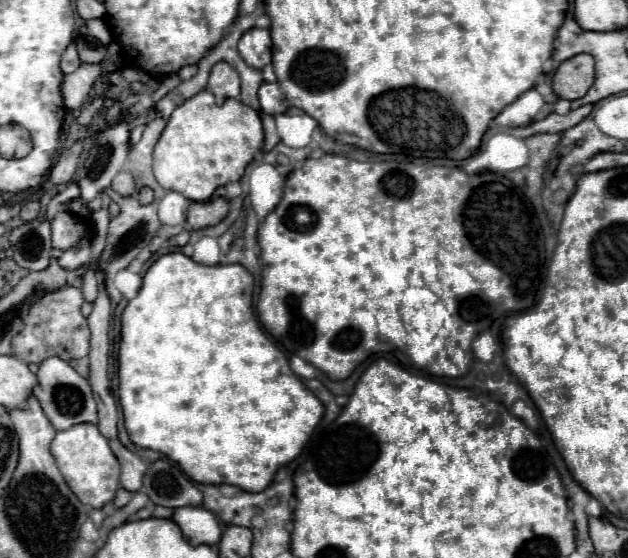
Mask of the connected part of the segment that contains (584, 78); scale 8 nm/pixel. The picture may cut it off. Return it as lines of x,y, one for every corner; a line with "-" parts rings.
578,54
562,62
554,74
554,92
560,98
582,98
594,84
594,58
590,54

